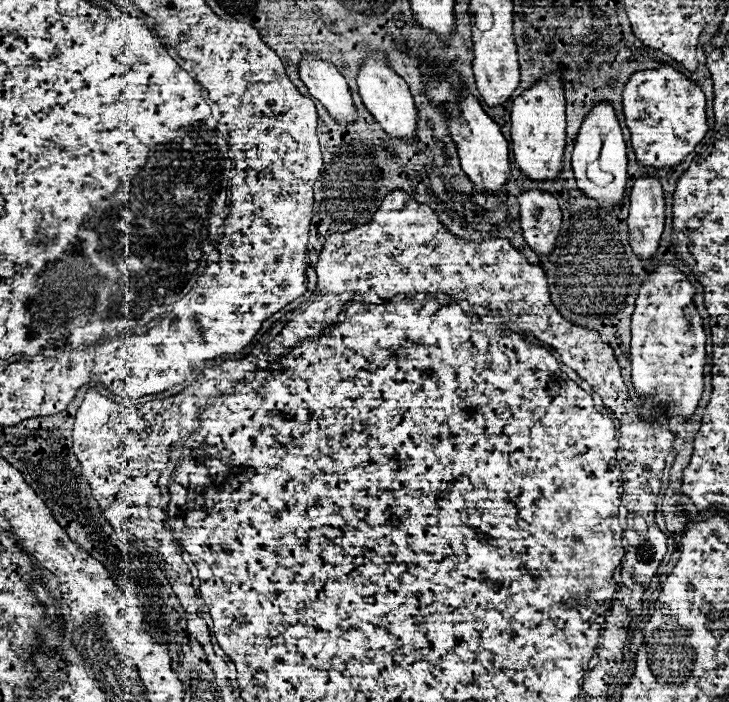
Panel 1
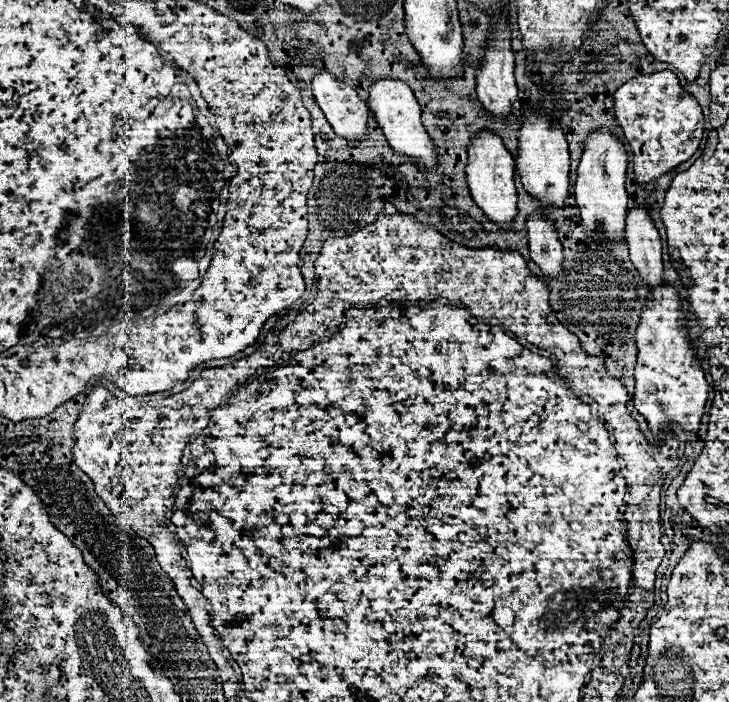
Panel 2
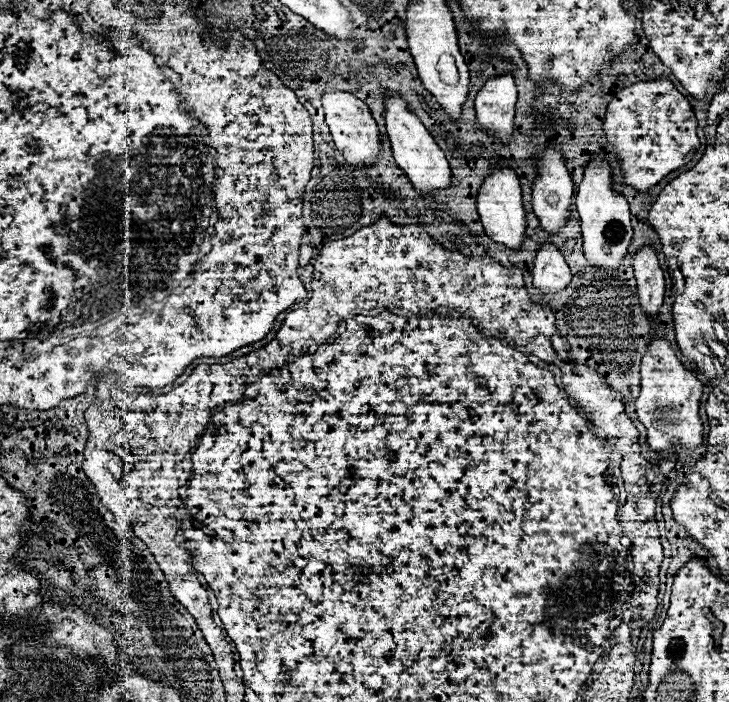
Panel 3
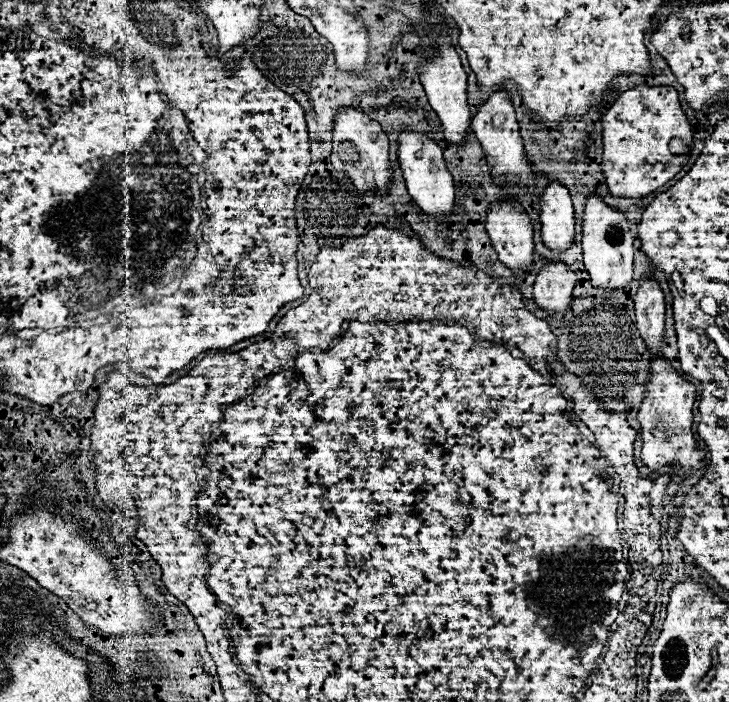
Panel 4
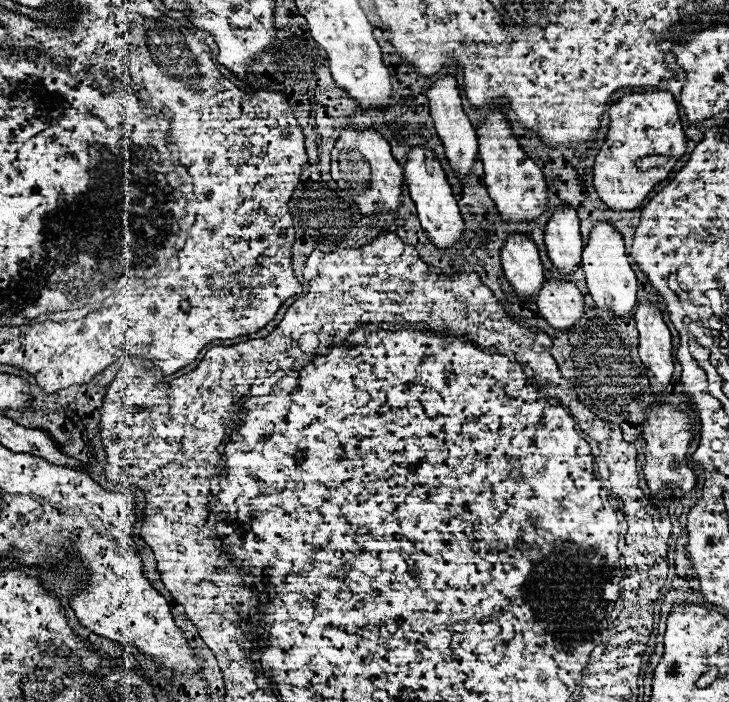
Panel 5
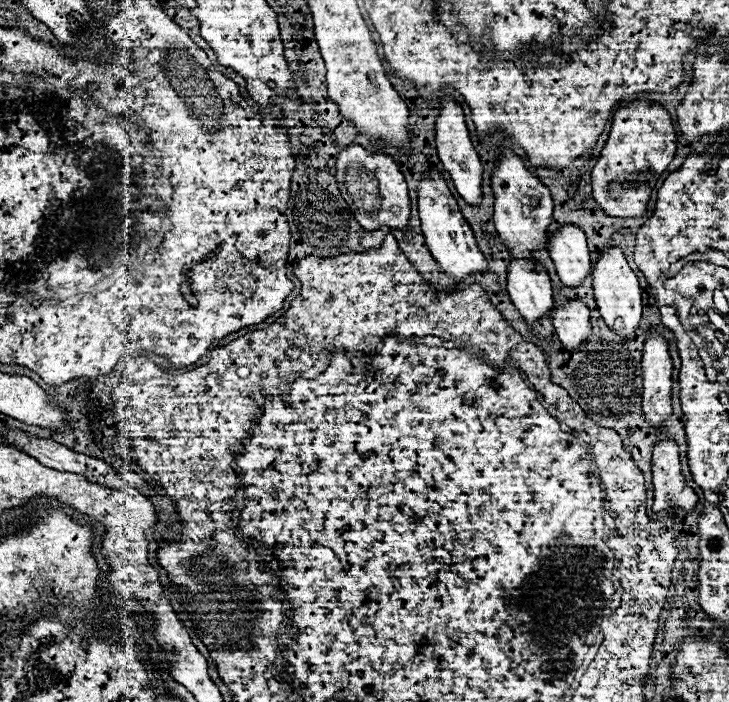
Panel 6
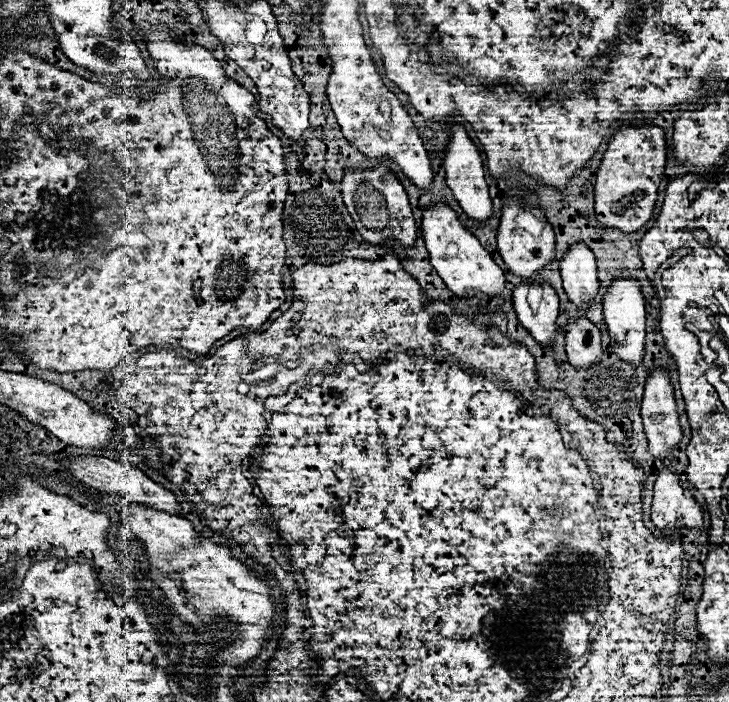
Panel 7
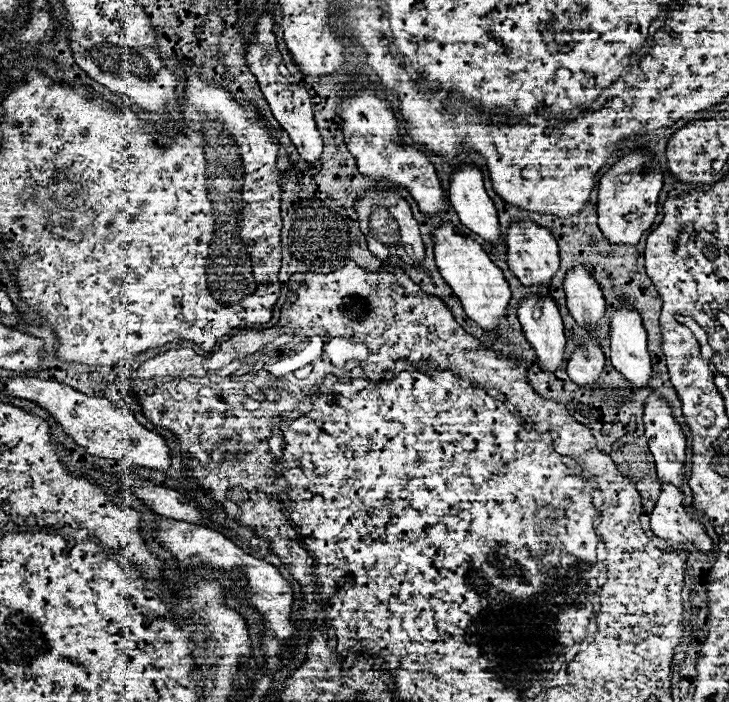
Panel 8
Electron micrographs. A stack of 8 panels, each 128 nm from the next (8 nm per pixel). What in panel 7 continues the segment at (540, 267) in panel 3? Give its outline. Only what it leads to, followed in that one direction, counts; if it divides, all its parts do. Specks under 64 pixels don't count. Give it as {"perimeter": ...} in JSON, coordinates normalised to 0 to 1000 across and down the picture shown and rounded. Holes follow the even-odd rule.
{"perimeter":[[[796,450],[793,456],[782,459],[776,464],[774,479],[774,496],[779,504],[779,513],[787,524],[809,524],[826,513],[826,490],[823,490],[823,473],[820,467]]]}

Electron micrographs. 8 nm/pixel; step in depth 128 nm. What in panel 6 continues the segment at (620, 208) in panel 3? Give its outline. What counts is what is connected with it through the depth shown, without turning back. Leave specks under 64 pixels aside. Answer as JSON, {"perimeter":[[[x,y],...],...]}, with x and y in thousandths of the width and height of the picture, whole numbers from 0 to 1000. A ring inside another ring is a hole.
{"perimeter":[[[834,353],[834,359],[829,359],[829,365],[823,365],[823,370],[812,376],[812,396],[815,425],[831,464],[856,481],[870,479],[881,453],[881,410],[875,407],[875,396],[861,379],[850,353]]]}

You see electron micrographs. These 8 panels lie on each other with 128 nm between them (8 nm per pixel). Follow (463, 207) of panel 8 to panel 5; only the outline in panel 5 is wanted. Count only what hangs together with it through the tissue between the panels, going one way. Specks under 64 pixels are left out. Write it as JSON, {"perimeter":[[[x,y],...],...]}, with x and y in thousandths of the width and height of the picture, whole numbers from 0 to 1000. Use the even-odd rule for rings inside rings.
{"perimeter":[[[612,108],[601,117],[595,117],[587,128],[587,140],[590,140],[590,162],[595,168],[595,179],[601,188],[601,197],[606,199],[609,208],[609,219],[620,236],[620,242],[631,251],[639,254],[647,245],[647,236],[653,231],[656,222],[656,197],[650,191],[650,182],[642,171],[642,165],[634,157],[634,142],[631,142],[631,131],[628,131],[628,120],[623,108]]]}

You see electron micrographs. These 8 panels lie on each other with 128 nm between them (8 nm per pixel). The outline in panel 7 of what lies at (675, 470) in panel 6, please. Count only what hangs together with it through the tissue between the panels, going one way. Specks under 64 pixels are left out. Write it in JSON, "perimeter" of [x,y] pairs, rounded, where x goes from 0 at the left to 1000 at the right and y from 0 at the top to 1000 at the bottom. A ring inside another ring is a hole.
{"perimeter":[[[919,667],[903,675],[892,738],[905,758],[914,758],[914,752],[949,752],[955,758],[966,755],[960,718],[933,692],[930,675]]]}

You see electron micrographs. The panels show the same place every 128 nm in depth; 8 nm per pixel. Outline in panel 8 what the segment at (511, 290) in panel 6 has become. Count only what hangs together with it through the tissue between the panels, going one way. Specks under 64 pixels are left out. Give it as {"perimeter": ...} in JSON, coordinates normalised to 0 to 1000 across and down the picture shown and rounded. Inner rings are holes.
{"perimeter":[[[727,419],[713,433],[711,453],[722,484],[735,501],[738,521],[752,533],[760,533],[765,524],[771,524],[776,519],[776,479],[763,430],[752,422]]]}

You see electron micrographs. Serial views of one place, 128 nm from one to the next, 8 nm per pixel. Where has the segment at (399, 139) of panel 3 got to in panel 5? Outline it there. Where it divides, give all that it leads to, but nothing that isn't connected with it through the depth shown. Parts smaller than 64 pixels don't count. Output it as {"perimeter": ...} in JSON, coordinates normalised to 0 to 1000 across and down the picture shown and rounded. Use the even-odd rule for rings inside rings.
{"perimeter":[[[565,211],[560,217],[560,234],[554,239],[554,254],[562,268],[562,279],[573,296],[576,319],[579,319],[582,330],[587,333],[587,339],[593,342],[593,348],[604,356],[615,356],[623,348],[628,348],[636,333],[636,313],[631,308],[628,291],[626,291],[620,268],[612,256],[612,248],[609,248],[601,225],[595,222],[595,217],[587,211]]]}

